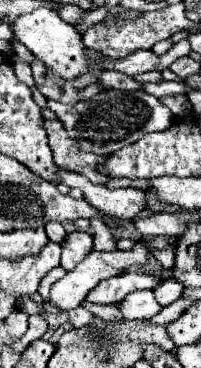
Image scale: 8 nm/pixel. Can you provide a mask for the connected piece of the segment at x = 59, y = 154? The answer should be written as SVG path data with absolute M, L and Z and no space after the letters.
M45 120L45 128L49 134L49 144L51 144L53 160L55 160L57 168L83 174L93 184L107 182L107 178L101 176L101 172L97 172L97 168L95 168L99 162L105 160L103 156L95 156L95 154L75 148L75 142L67 136L67 132L59 120Z

